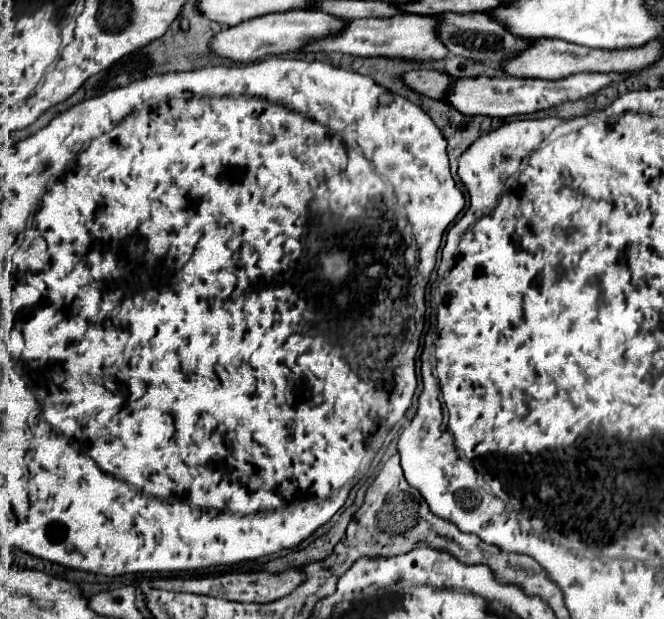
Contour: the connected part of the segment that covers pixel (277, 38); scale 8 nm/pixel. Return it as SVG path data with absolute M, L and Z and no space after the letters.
M294 9L288 13L266 13L264 17L254 17L252 21L244 21L244 25L234 25L228 29L218 31L210 39L210 49L214 55L230 59L234 63L250 63L268 55L282 55L282 53L296 53L300 47L304 47L310 39L328 37L332 33L340 33L346 23L342 19L336 19L328 13L318 11L302 11Z

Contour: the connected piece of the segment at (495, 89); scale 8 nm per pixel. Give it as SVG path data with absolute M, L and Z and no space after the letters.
M578 73L572 77L544 81L544 79L516 79L516 77L460 77L454 79L448 87L444 101L456 107L464 115L488 115L488 117L510 117L510 115L526 115L536 113L564 101L576 101L590 93L596 93L610 85L612 81L620 81L628 77L626 73Z

